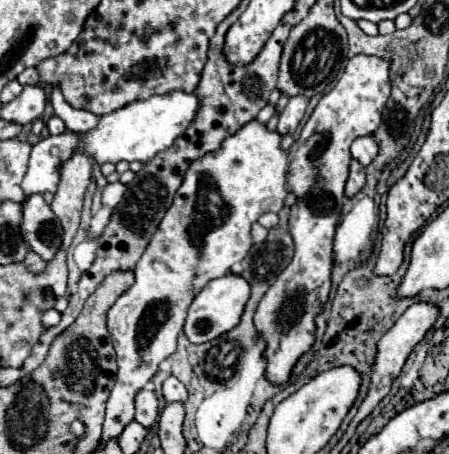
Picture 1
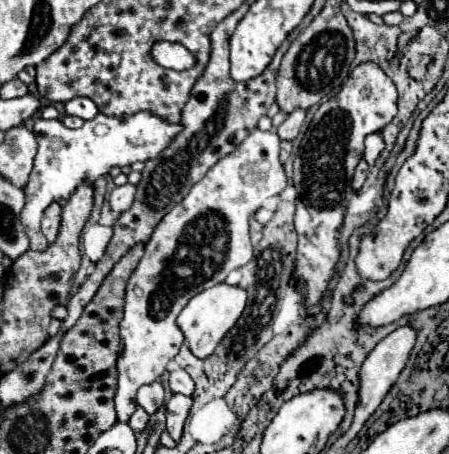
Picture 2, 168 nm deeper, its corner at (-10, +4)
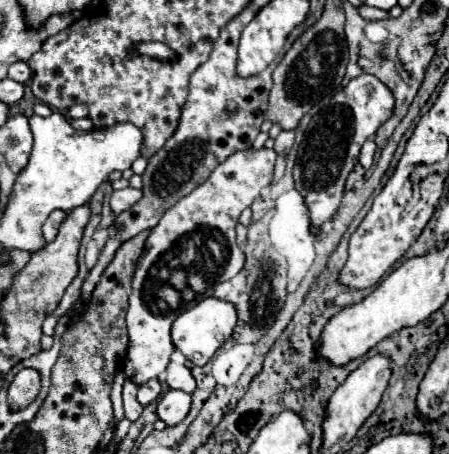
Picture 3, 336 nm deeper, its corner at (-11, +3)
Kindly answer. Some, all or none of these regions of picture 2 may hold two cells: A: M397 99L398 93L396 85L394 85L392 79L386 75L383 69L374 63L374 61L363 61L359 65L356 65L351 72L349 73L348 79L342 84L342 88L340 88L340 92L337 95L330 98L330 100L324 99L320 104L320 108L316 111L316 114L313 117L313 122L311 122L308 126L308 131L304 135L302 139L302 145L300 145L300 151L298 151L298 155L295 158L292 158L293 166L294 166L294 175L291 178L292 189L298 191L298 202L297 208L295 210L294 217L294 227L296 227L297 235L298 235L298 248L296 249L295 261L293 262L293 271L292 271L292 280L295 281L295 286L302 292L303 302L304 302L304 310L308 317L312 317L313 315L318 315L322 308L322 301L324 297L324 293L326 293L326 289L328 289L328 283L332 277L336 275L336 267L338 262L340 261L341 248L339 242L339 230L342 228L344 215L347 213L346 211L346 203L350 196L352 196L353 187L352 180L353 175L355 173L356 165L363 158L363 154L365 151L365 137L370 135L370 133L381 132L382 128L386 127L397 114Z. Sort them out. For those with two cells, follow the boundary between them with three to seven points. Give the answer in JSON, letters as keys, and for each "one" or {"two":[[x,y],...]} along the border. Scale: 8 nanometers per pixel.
{"A":"one"}

